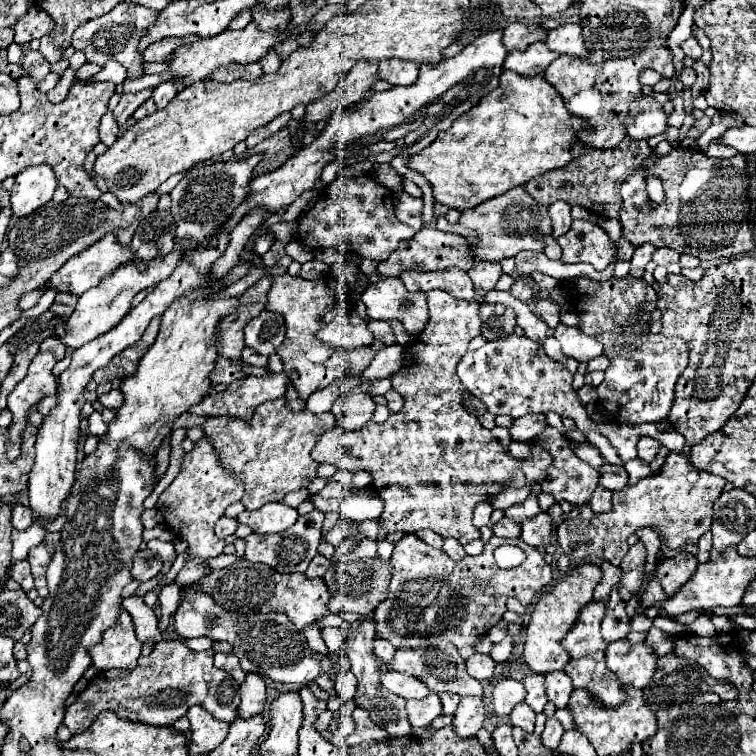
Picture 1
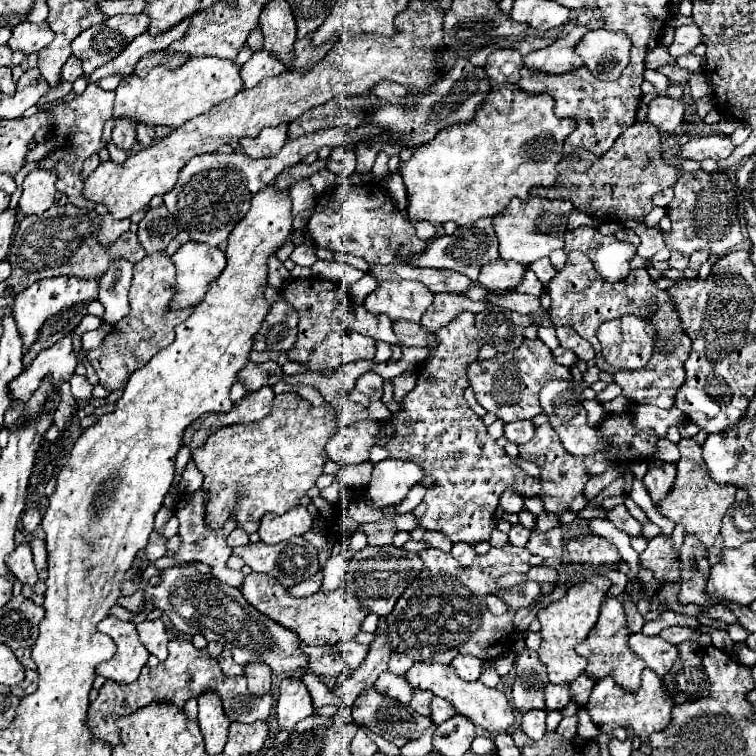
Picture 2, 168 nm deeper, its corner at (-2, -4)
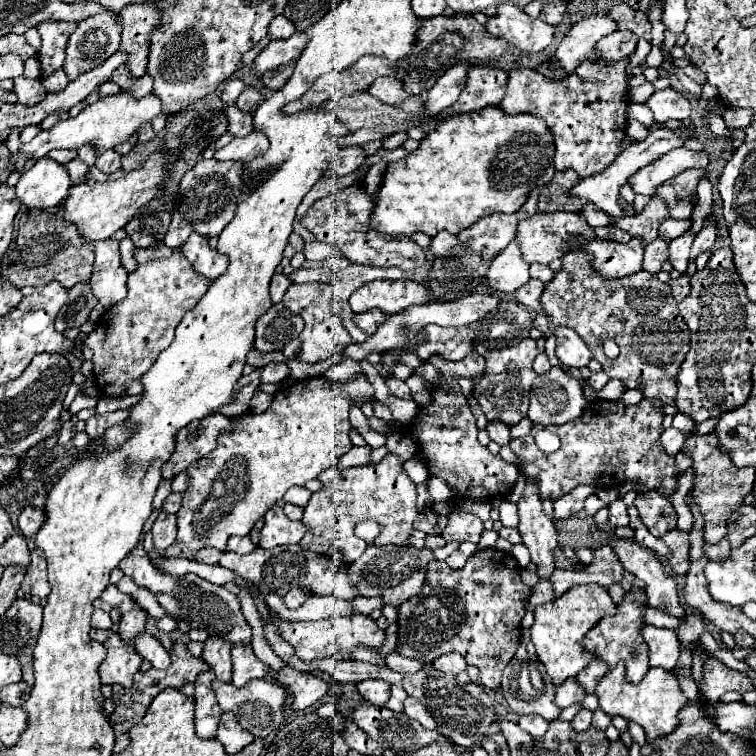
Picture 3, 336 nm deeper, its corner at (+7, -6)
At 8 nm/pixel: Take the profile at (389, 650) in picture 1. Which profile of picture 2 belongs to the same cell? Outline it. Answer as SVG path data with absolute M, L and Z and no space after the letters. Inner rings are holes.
M392 653L390 655L390 663L388 663L388 671L392 671L392 673L396 673L396 675L404 675L410 667L412 667L412 659L408 659L406 655L402 655L402 653Z

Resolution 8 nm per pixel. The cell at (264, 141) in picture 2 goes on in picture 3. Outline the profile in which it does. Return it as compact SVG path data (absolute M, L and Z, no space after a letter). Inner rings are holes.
M253 131L249 137L235 137L229 145L221 147L219 151L215 151L215 159L217 161L239 161L239 163L249 163L255 157L263 155L263 151L267 151L269 141L265 139L263 133Z

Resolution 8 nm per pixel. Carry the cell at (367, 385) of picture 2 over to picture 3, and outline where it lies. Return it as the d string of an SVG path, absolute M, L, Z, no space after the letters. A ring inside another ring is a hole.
M341 359L331 369L325 371L325 377L333 379L333 381L347 381L355 373L359 373L359 371L361 371L361 365L357 361L353 361L353 359Z

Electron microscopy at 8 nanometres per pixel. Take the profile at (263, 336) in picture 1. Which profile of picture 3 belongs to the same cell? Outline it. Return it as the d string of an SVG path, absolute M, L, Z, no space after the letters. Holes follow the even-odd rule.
M277 303L257 321L255 349L259 351L281 349L289 341L299 337L303 327L305 327L303 317L293 315L283 307L283 303Z

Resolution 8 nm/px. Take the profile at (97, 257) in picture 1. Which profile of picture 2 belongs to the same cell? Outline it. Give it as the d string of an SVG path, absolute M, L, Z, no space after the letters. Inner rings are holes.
M52 277L52 279L42 279L34 285L30 285L28 289L24 289L22 293L16 295L14 305L12 305L12 315L16 315L16 325L18 331L22 335L24 341L24 349L28 349L38 335L38 329L42 327L42 323L62 311L64 307L76 305L76 303L86 303L86 301L94 301L98 299L98 287L100 287L100 279L78 279L78 277Z

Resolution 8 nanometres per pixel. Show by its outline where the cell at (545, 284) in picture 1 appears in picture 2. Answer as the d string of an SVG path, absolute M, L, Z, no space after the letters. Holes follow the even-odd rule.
M546 257L546 259L540 259L540 261L536 261L536 263L532 263L530 269L536 273L536 277L538 277L544 285L548 285L548 283L552 281L552 277L556 275L556 269L552 267L552 263L550 263L548 257Z

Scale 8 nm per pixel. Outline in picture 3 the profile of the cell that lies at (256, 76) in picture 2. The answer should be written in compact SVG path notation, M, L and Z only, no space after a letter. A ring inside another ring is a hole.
M295 31L289 39L271 41L265 47L265 51L255 59L255 69L263 73L263 71L275 69L279 65L285 65L289 61L295 61L301 55L305 45L307 45L305 31Z

